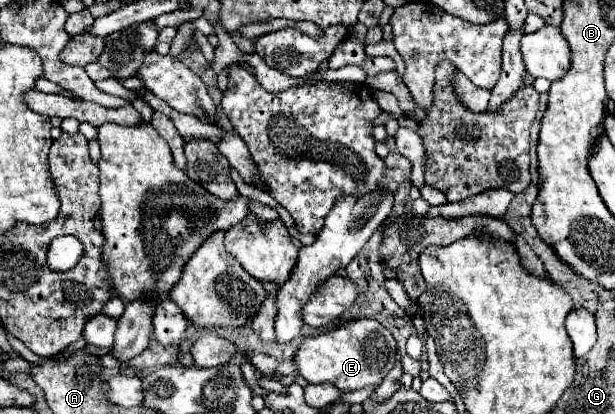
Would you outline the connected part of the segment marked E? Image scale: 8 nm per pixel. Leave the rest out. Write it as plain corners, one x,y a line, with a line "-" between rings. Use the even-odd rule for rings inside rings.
361,318
325,334
307,336
293,360
299,368
299,374
309,384
329,382
341,392
355,392
365,386
379,386
383,382
385,374
397,362
397,344
383,324

